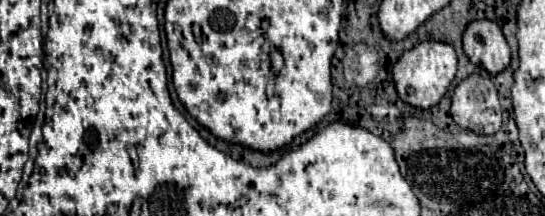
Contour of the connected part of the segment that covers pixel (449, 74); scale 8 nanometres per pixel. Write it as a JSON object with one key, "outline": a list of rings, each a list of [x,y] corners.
{"outline":[[[425,40],[425,42],[417,42],[411,50],[405,50],[401,54],[401,58],[393,66],[393,80],[397,94],[403,102],[417,108],[431,108],[443,98],[451,80],[455,78],[455,72],[457,72],[455,50],[445,42]]]}

